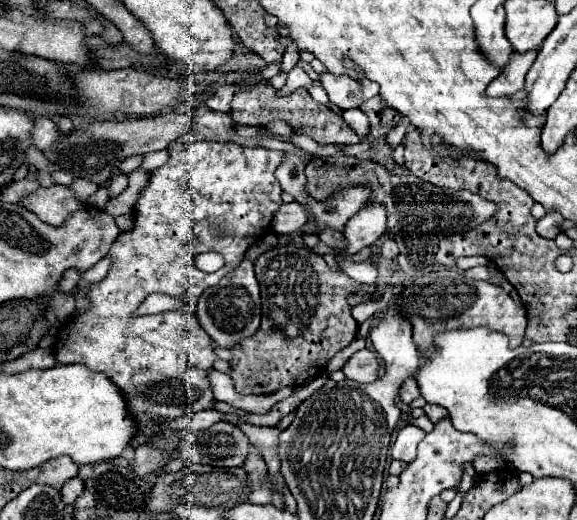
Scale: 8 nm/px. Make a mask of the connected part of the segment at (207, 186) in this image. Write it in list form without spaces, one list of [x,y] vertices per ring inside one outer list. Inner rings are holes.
[[[213,141],[173,143],[169,147],[169,161],[151,171],[147,187],[139,193],[135,205],[135,227],[129,233],[121,233],[109,251],[109,257],[113,259],[109,275],[103,281],[89,285],[89,307],[83,313],[77,313],[69,327],[63,327],[63,333],[57,335],[57,345],[53,347],[57,363],[81,363],[89,369],[105,373],[123,393],[129,415],[137,421],[139,431],[151,423],[161,425],[159,435],[145,437],[143,433],[137,433],[141,443],[149,443],[151,447],[165,451],[169,449],[169,435],[179,433],[169,429],[169,421],[181,419],[187,413],[213,409],[215,397],[209,385],[209,373],[213,371],[217,355],[211,337],[203,331],[199,321],[187,321],[181,311],[137,315],[137,309],[149,293],[167,293],[195,301],[207,287],[217,285],[223,275],[239,267],[245,251],[267,233],[273,213],[279,205],[283,205],[283,189],[275,179],[279,161],[283,161],[281,151],[261,147],[241,147],[235,143]],[[205,251],[217,251],[225,257],[225,265],[217,273],[203,273],[197,269],[195,259]]]

